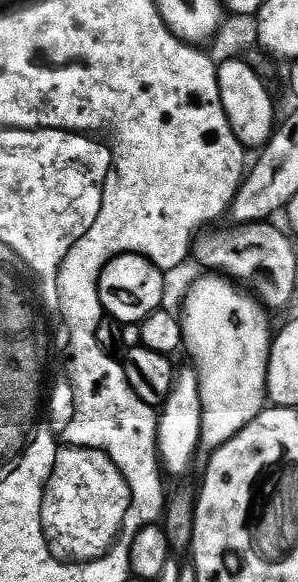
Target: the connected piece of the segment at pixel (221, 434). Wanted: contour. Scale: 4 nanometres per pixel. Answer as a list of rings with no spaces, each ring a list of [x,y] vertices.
[[[212,277],[216,278],[200,278],[189,288],[188,299],[184,302],[184,314],[182,313],[184,346],[197,362],[195,365],[198,367],[200,380],[203,410],[200,443],[208,452],[226,444],[265,410],[268,396],[268,353],[272,351],[274,337],[274,330],[268,327],[269,311],[251,293],[245,292],[227,277]]]

